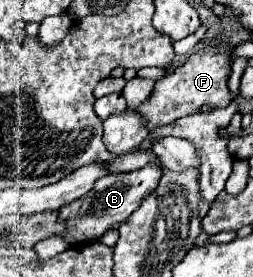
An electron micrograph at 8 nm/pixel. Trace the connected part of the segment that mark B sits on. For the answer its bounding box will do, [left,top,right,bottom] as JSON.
[59,163,163,245]

